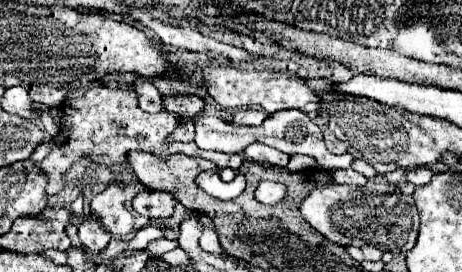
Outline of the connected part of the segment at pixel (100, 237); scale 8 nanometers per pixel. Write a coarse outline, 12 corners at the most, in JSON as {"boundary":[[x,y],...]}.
{"boundary":[[96,216],[78,224],[86,252],[102,252],[112,234]]}

